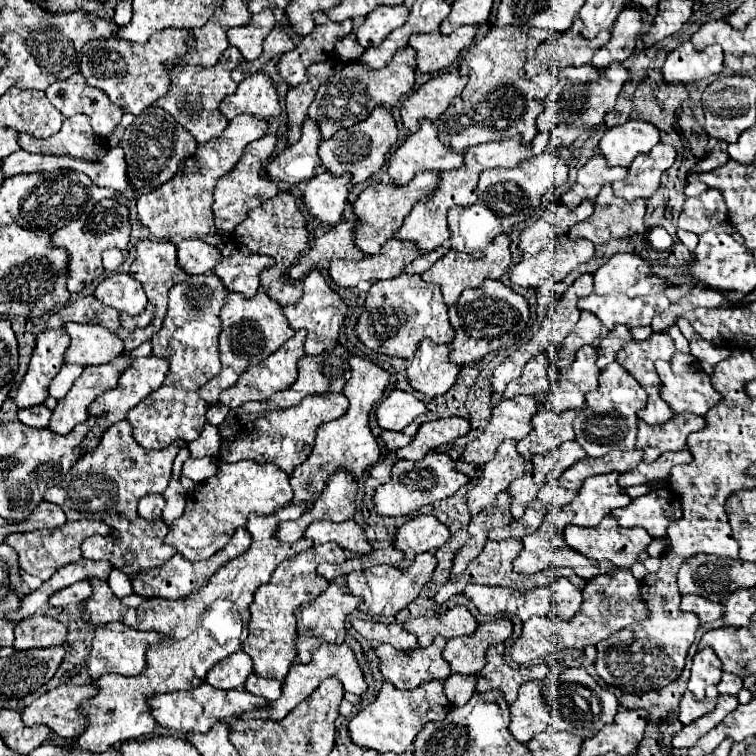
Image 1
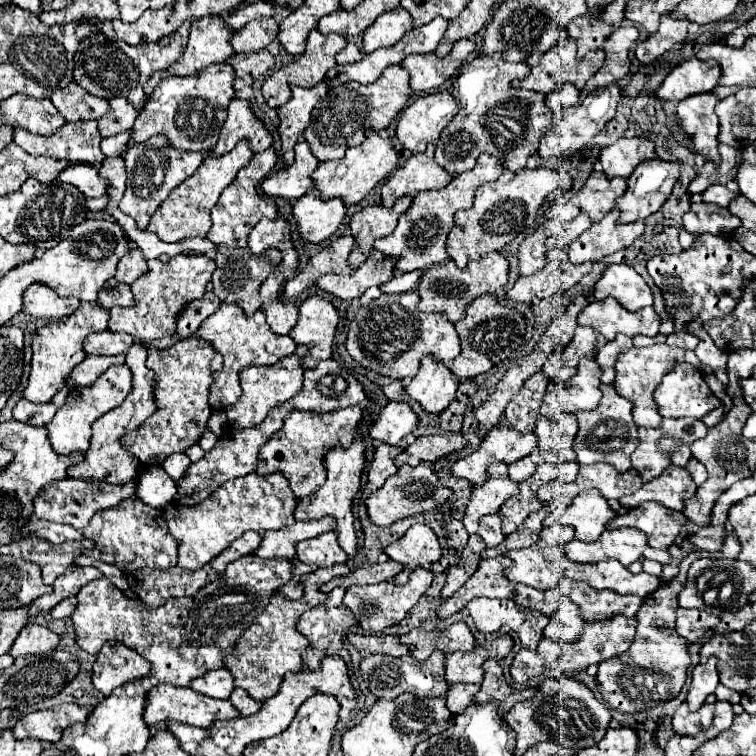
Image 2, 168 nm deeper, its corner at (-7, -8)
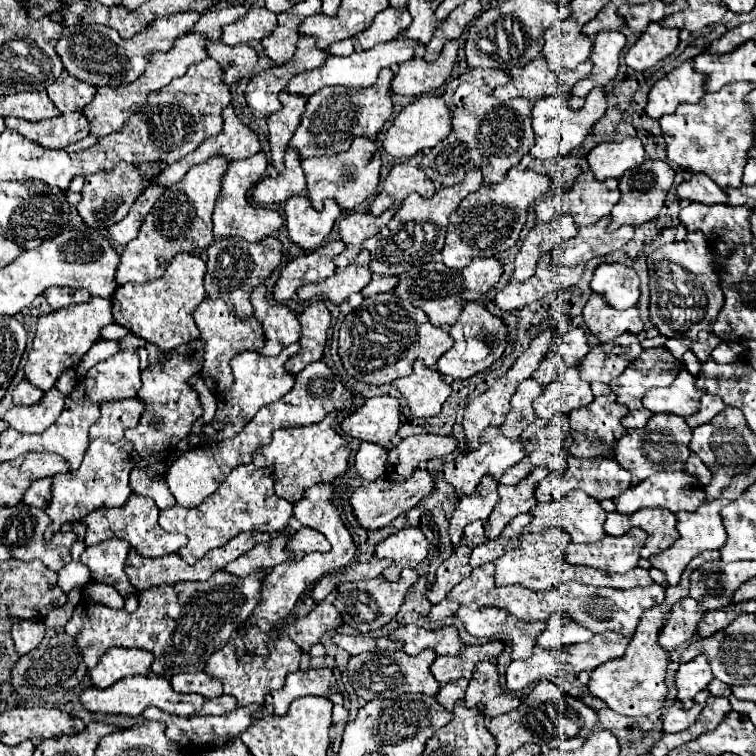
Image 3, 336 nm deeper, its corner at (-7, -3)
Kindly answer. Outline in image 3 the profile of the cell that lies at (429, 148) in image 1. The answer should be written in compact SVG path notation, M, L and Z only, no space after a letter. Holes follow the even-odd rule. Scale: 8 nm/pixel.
M416 154L414 158L400 162L390 170L388 178L382 184L382 192L368 208L370 214L380 216L390 206L400 206L402 200L412 192L418 192L424 198L434 196L436 186L428 182L424 170L420 168L420 160L422 160L422 154Z

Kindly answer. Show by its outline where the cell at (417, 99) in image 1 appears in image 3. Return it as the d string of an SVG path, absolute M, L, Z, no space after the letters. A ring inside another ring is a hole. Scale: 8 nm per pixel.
M420 96L416 102L408 104L390 124L384 138L384 150L394 158L412 158L426 148L434 148L450 134L450 116L448 106L440 96Z

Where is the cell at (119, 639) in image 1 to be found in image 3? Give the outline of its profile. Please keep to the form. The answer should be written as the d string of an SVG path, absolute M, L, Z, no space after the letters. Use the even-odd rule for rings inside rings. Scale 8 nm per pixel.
M112 648L108 650L100 662L96 664L94 670L90 670L92 684L100 690L116 684L124 676L134 676L150 674L150 664L154 656L148 650L138 650L138 648Z

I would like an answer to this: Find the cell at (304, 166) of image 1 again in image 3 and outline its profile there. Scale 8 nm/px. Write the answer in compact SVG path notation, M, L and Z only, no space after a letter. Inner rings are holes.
M288 148L284 154L284 174L278 174L276 178L264 178L256 184L252 192L252 200L258 206L268 204L284 204L292 196L300 196L306 190L304 170L300 166L300 154L296 150Z

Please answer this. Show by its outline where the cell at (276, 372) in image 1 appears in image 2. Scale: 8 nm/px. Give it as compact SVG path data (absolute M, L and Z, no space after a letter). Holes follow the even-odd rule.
M296 353L282 359L280 363L268 365L268 367L246 367L240 373L240 385L244 391L242 397L232 407L224 409L226 417L228 417L228 425L236 427L236 429L258 425L266 417L266 413L270 413L274 407L282 405L284 401L292 399L302 389L302 375L304 375L302 357Z

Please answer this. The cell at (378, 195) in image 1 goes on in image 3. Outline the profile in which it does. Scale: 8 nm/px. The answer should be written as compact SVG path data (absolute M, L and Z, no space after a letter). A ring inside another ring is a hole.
M388 208L382 216L372 216L368 212L364 214L348 214L340 220L338 230L340 230L340 240L346 244L346 250L334 258L336 268L344 268L348 264L354 262L354 258L360 254L362 250L362 242L370 236L374 236L382 226L386 226L390 222L390 218L394 216L396 208Z

